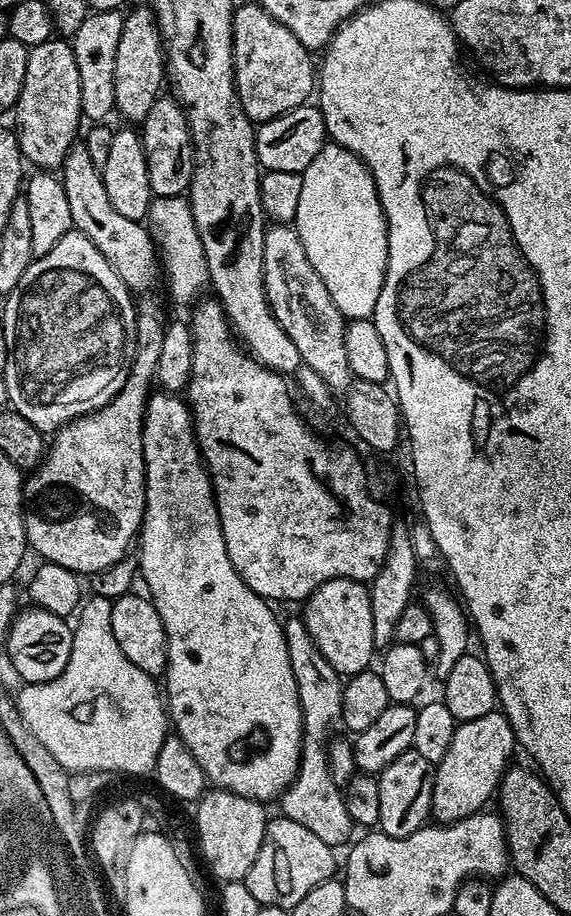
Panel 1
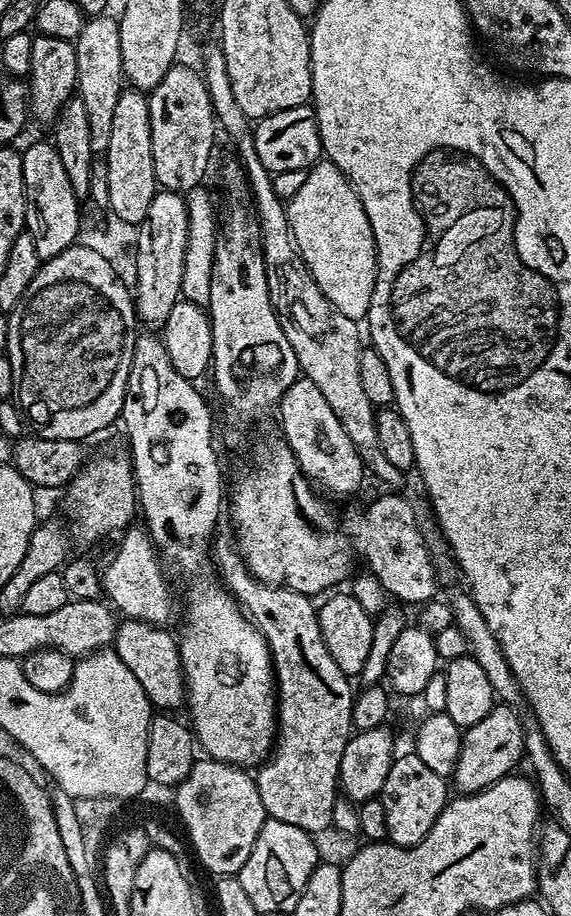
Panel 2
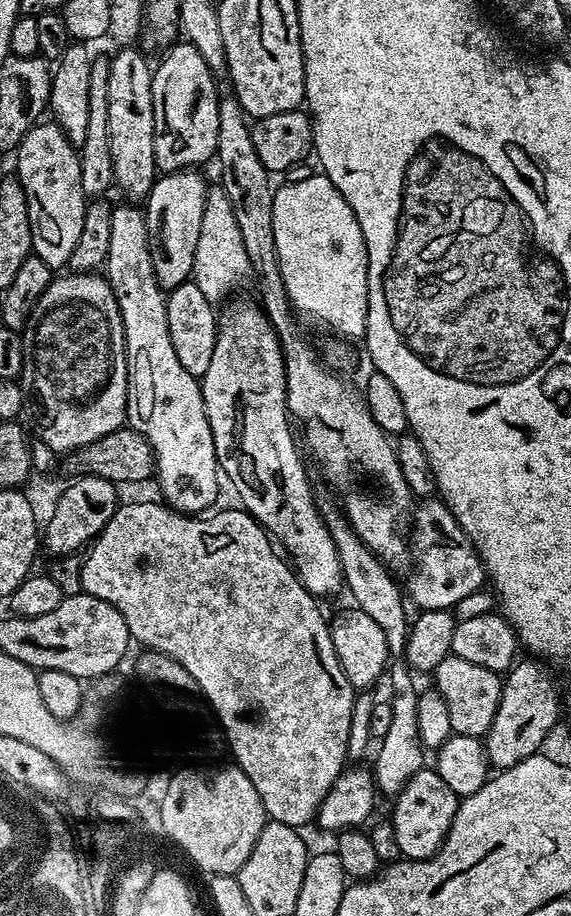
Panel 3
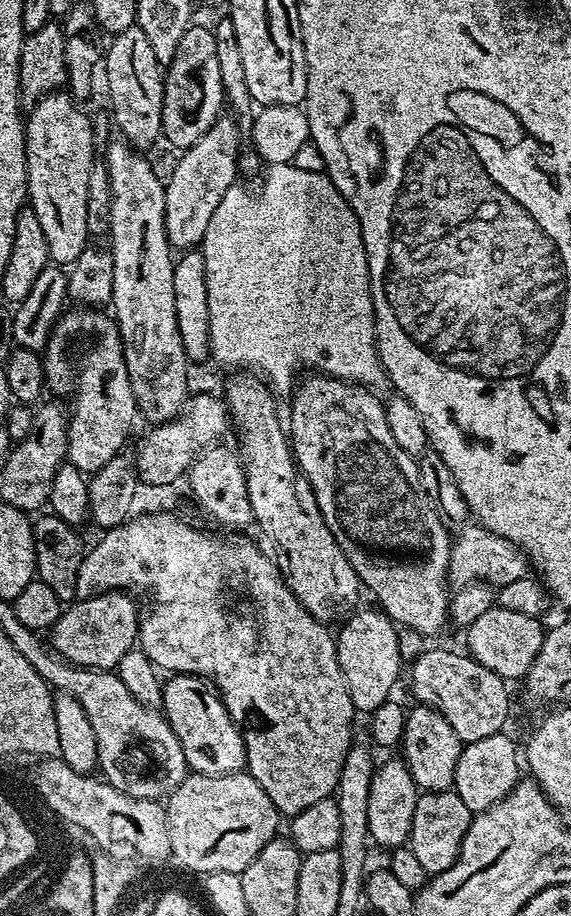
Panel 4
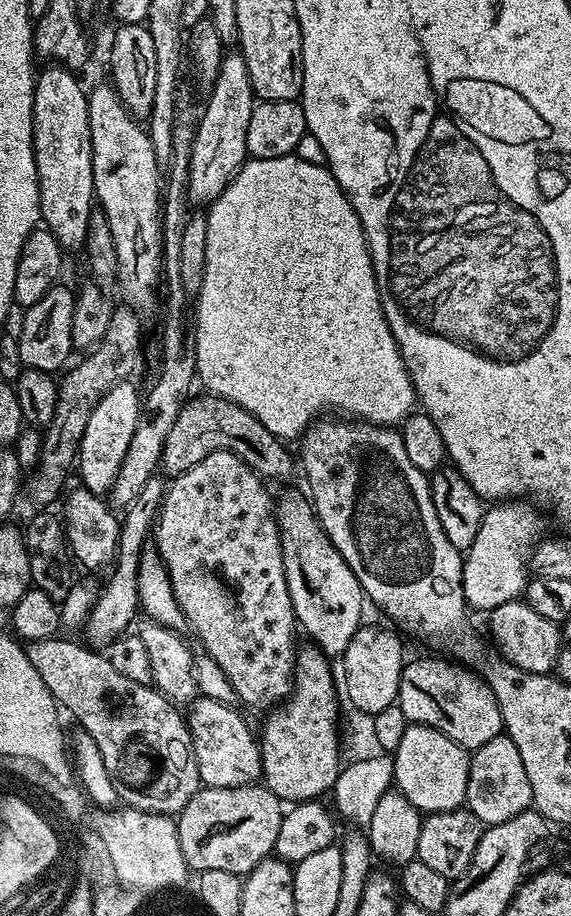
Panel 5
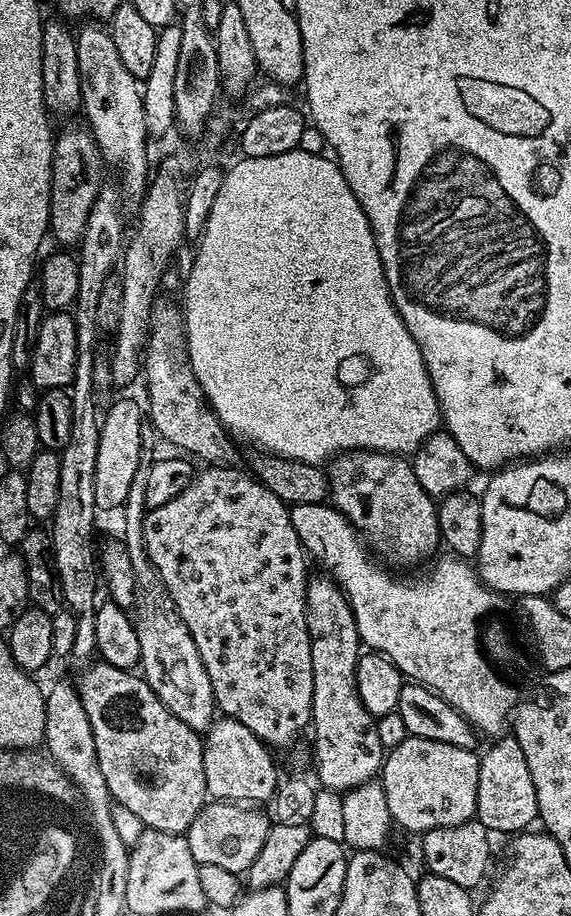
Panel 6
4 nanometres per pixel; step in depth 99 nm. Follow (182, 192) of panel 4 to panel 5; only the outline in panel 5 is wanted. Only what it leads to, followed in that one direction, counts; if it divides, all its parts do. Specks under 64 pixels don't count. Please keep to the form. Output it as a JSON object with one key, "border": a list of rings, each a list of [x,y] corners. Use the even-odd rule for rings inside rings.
{"border":[[[232,50],[220,63],[215,82],[210,85],[208,105],[203,105],[196,125],[196,137],[190,154],[190,182],[188,199],[193,205],[211,205],[236,177],[245,160],[249,159],[246,129],[250,127],[250,114],[256,109],[258,97],[252,90],[250,74],[246,70],[244,53]]]}

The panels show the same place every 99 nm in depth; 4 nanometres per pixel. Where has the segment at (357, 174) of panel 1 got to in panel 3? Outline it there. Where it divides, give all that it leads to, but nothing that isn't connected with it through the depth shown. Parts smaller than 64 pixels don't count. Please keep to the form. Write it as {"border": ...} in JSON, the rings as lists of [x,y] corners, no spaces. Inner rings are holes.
{"border":[[[314,174],[305,180],[293,180],[284,182],[284,185],[275,189],[272,201],[274,202],[274,238],[276,239],[276,259],[280,261],[280,273],[284,279],[284,285],[288,291],[288,297],[292,300],[293,309],[301,317],[313,316],[316,320],[321,320],[328,328],[333,328],[340,336],[356,336],[363,337],[366,330],[366,322],[368,321],[368,251],[366,250],[366,242],[362,238],[362,226],[358,226],[358,218],[354,214],[354,210],[350,210],[350,206],[346,202],[346,198],[342,198],[342,194],[334,186],[334,182],[330,182],[330,178],[323,174]]]}

